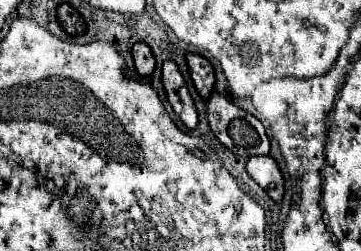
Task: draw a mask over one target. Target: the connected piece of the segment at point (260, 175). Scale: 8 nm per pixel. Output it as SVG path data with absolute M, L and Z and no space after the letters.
M256 155L250 157L246 163L248 175L274 199L282 201L284 197L284 177L280 173L278 163L268 155Z

